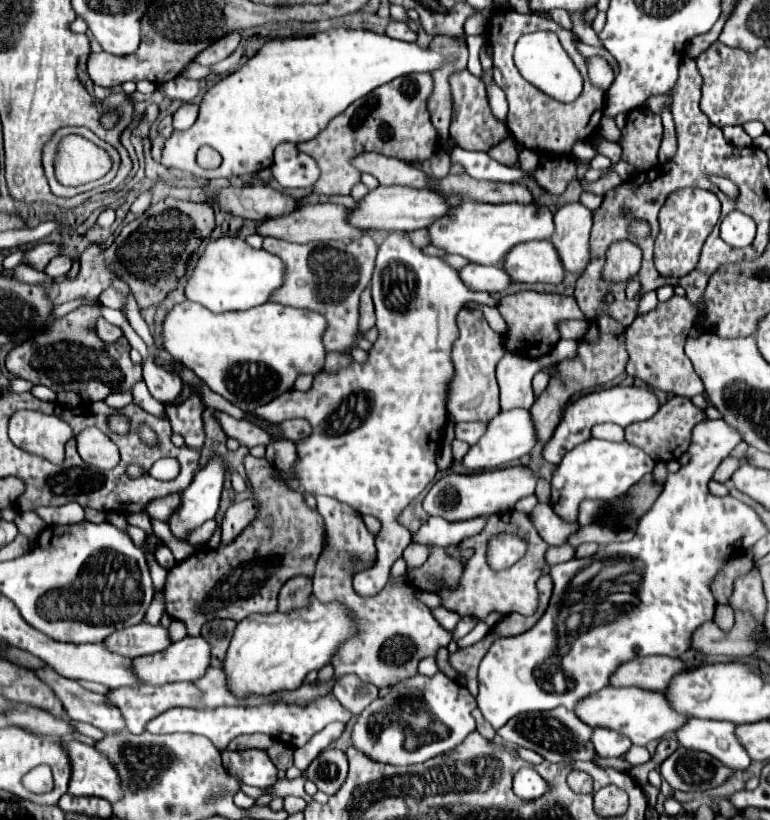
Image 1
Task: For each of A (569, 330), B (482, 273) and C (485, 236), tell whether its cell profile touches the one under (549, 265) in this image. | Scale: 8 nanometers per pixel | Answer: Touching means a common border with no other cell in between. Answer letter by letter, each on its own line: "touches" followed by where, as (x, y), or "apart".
A: apart
B: touches (508, 273)
C: touches (519, 245)

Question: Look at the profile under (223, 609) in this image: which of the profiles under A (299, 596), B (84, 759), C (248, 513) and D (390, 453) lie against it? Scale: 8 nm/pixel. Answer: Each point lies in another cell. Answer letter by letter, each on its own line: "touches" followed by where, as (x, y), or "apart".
A: touches (285, 582)
B: apart
C: touches (248, 525)
D: touches (287, 483)

